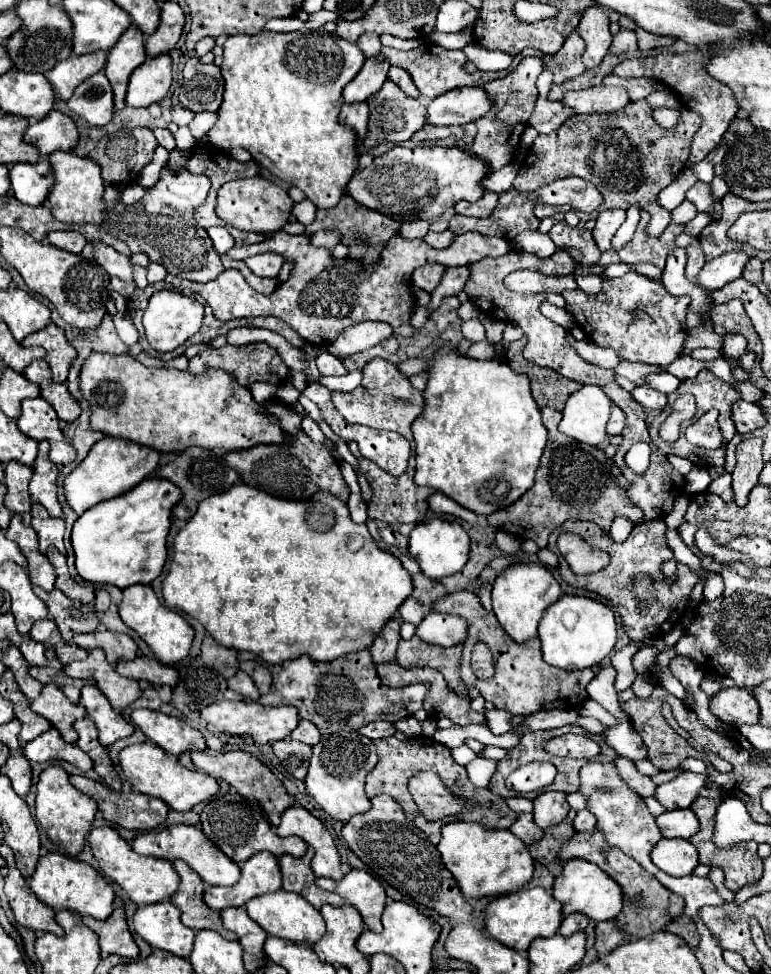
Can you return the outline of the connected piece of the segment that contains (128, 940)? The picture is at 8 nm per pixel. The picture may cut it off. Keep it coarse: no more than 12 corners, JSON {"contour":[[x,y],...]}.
{"contour":[[121,898],[107,920],[83,922],[99,934],[101,952],[137,958]]}

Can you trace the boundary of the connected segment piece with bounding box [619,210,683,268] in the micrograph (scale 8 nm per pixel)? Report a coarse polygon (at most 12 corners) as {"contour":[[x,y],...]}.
{"contour":[[641,210],[635,236],[619,250],[625,264],[665,268],[681,224],[669,224],[657,240],[645,234],[649,212]]}

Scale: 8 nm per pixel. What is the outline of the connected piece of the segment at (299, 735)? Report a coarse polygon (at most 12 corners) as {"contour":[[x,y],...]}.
{"contour":[[301,720],[291,734],[293,740],[315,746],[319,730]]}

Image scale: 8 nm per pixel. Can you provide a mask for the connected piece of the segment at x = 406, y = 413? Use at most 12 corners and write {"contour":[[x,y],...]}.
{"contour":[[373,358],[349,394],[333,392],[351,424],[393,430],[413,444],[423,392]]}

